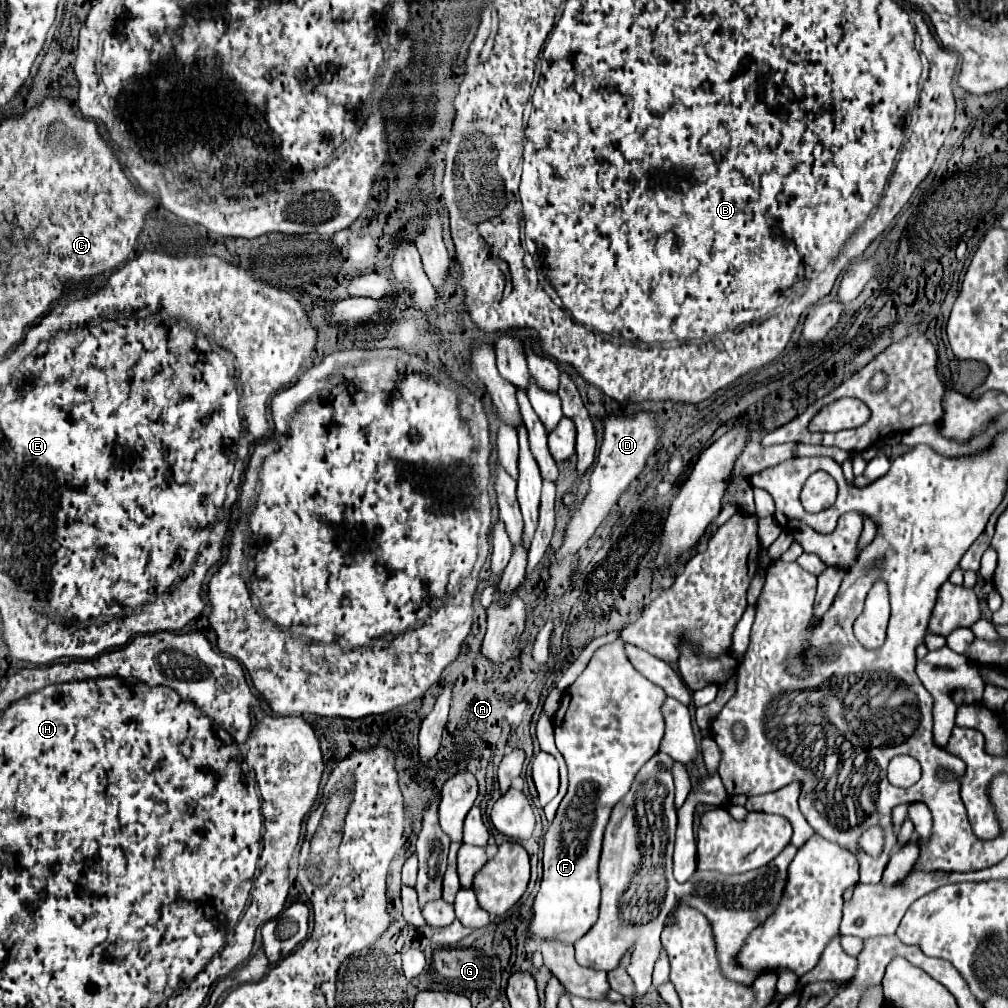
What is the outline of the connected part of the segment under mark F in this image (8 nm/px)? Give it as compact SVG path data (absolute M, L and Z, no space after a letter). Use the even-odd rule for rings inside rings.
M616 639L610 645L600 647L590 659L588 667L580 677L564 691L560 701L560 711L554 715L554 735L556 747L568 765L570 787L562 799L558 813L544 835L544 875L540 891L534 899L534 919L530 923L530 935L540 939L558 939L574 943L580 939L598 919L600 903L600 881L598 863L602 851L602 835L614 805L630 791L630 785L640 771L640 767L658 751L664 735L662 705L666 693L656 683L640 675L624 653L624 641Z

